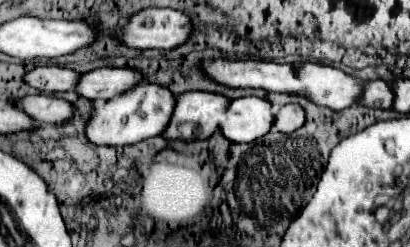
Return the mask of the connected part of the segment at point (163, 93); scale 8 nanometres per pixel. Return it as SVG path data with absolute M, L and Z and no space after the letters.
M136 84L134 88L122 92L122 96L112 96L110 100L94 100L92 112L84 126L84 136L94 146L130 146L158 136L170 120L174 102L176 98L170 94L170 90L158 84Z

